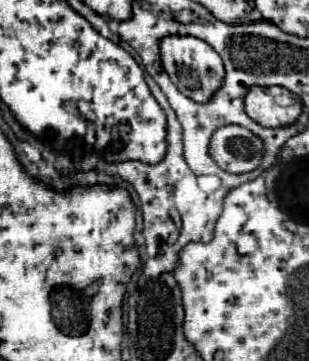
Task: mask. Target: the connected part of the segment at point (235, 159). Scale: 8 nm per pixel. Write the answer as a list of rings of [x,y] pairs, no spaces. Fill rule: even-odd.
[[[224,125],[210,139],[210,155],[228,173],[246,173],[260,165],[262,141],[240,125]]]

